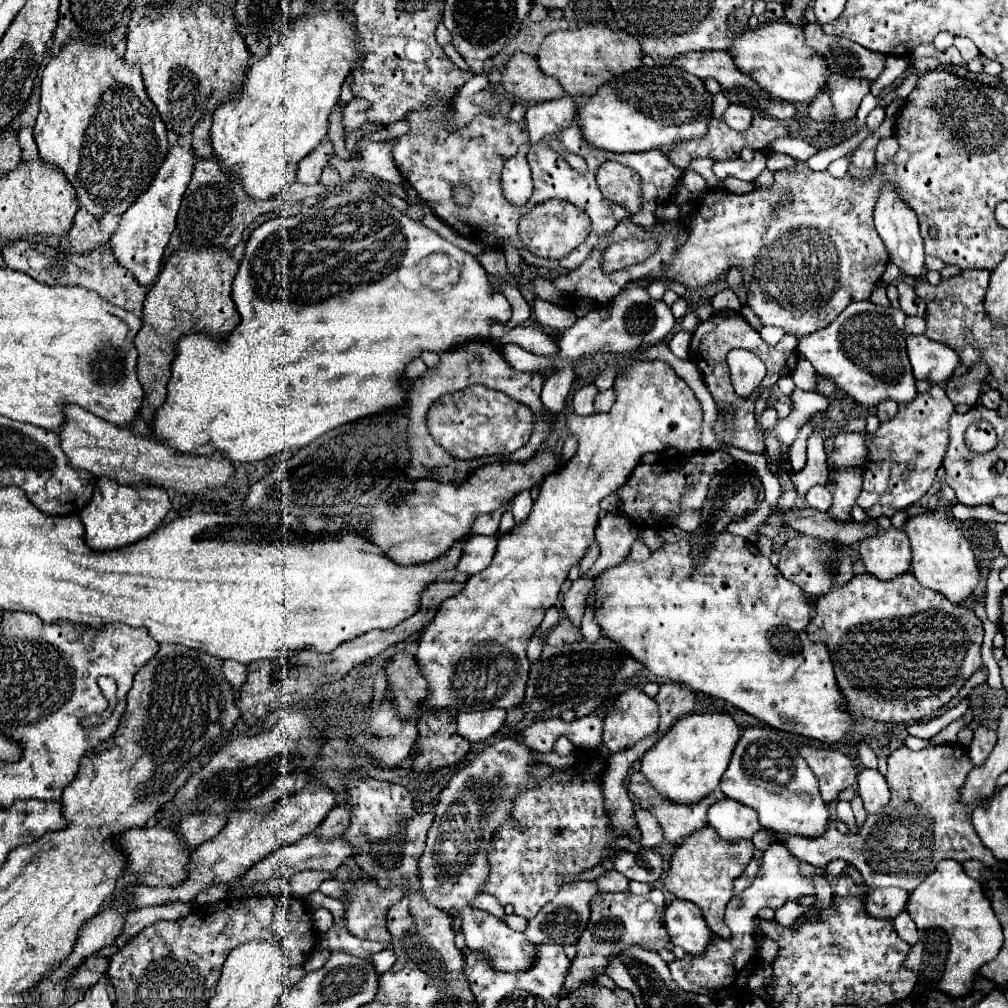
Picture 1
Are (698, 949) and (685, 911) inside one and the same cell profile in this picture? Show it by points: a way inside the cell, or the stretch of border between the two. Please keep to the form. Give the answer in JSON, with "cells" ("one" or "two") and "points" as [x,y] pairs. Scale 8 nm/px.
{"cells":"one","points":[[695,928]]}

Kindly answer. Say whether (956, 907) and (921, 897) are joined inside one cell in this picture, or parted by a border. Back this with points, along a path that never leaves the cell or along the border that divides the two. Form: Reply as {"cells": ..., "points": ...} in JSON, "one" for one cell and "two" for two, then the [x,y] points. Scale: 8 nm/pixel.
{"cells":"one","points":[[939,902]]}

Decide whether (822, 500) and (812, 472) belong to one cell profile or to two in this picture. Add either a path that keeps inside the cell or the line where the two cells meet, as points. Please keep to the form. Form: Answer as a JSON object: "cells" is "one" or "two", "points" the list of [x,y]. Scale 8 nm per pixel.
{"cells":"two","points":[[803,499],[812,487],[816,485],[827,485]]}

